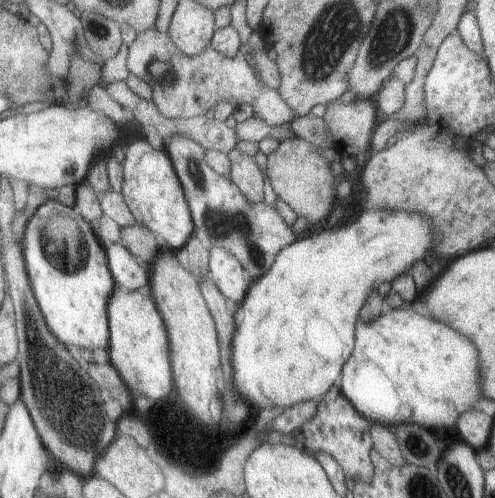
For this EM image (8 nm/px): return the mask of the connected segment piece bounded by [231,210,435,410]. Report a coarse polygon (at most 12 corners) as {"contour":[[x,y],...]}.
{"contour":[[365,210],[281,248],[233,320],[253,408],[323,398],[367,294],[433,254]]}

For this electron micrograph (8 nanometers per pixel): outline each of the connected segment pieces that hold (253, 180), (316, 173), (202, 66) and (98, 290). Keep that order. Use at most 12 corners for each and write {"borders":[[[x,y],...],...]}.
{"borders":[[[227,152],[231,182],[249,202],[263,202],[263,174],[251,156]],[[293,136],[267,156],[265,174],[297,218],[319,224],[335,178],[317,146]],[[155,28],[129,46],[131,74],[163,118],[249,104],[267,126],[295,114],[243,56],[181,54]],[[61,202],[29,218],[27,272],[51,332],[111,348],[107,246]]]}

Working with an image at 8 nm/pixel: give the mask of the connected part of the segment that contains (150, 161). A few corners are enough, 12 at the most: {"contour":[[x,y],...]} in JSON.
{"contour":[[125,150],[123,196],[171,252],[193,224],[167,152]]}

